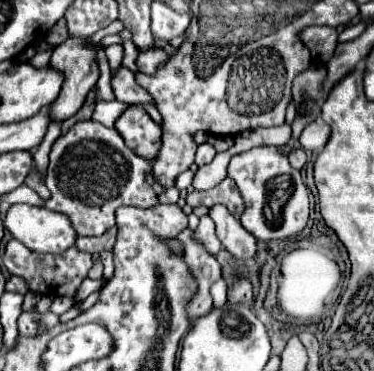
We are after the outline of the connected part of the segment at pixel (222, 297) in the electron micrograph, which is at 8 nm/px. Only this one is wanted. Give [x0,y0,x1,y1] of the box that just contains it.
[210,278,226,306]

